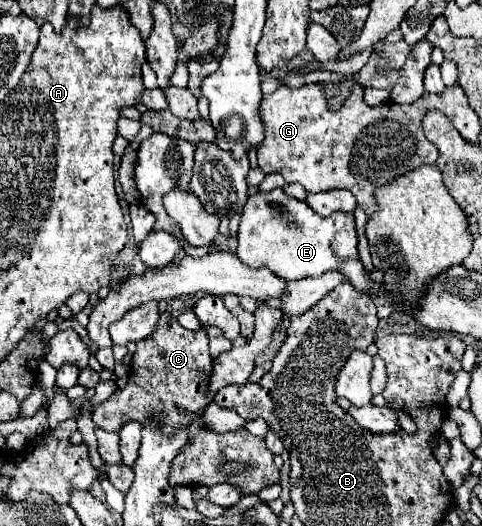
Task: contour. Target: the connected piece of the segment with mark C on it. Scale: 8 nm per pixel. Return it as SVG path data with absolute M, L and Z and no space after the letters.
M162 313L153 333L144 341L138 341L138 349L132 355L128 385L124 389L116 389L112 393L112 397L106 399L104 403L94 405L92 407L92 421L100 429L118 431L128 421L146 423L148 419L154 419L162 425L162 431L166 435L170 435L174 429L194 421L196 415L206 409L206 389L208 389L210 373L212 373L212 357L208 353L206 331L204 329L196 329L196 331L185 329L172 313Z

